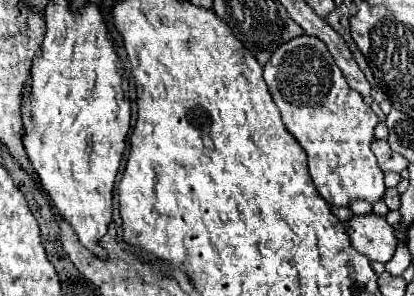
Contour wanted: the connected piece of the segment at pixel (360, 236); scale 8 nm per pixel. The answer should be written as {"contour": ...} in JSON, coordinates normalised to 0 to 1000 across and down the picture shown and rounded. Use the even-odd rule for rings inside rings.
{"contour":[[[908,720],[850,726],[841,747],[841,794],[850,807],[850,834],[894,882],[937,889],[961,828],[947,760]]]}

